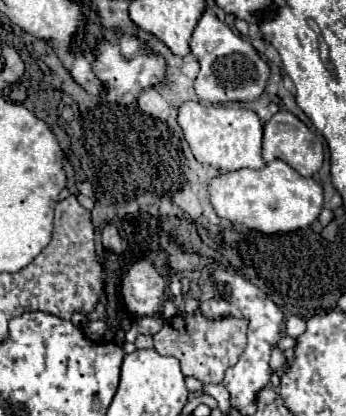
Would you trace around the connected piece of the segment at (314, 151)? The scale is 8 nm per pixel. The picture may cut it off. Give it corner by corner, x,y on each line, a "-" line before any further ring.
280,110
276,112
266,124
264,124
264,142
262,142
262,158
264,162
272,162
276,158
290,164
294,170
298,170
302,176
314,176
322,166
322,140
318,134
314,134
302,120
298,120
292,112

